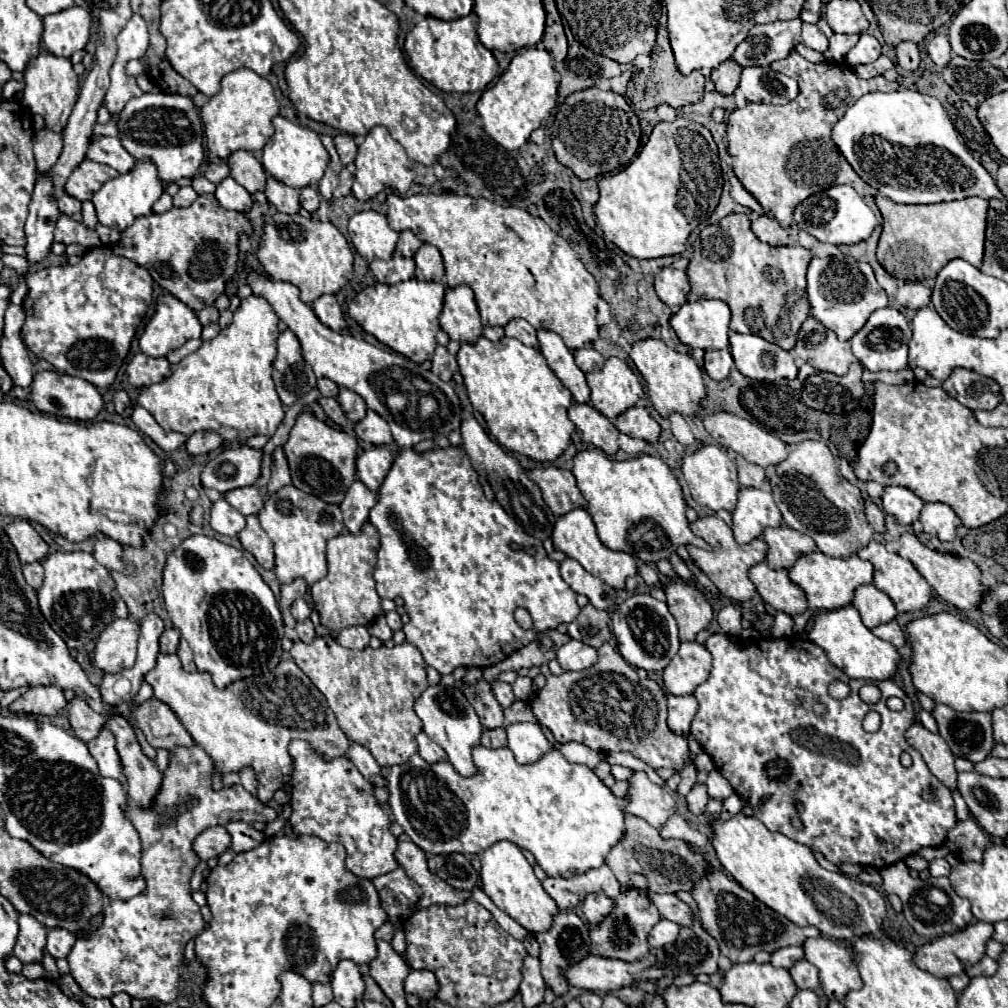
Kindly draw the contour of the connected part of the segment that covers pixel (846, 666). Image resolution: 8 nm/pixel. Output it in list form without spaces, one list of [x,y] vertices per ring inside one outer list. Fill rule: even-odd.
[[[853,605],[835,609],[835,611],[825,611],[815,619],[813,629],[809,631],[809,641],[817,643],[819,647],[823,647],[827,651],[829,661],[841,669],[845,675],[849,675],[851,679],[865,679],[865,681],[885,681],[891,679],[897,673],[897,665],[901,661],[899,651],[875,637],[861,621],[859,611]]]

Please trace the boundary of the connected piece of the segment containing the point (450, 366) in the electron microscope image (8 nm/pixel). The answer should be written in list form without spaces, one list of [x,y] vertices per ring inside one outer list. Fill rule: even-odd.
[[[441,345],[435,349],[435,355],[433,355],[431,363],[433,363],[431,371],[433,371],[439,379],[443,379],[443,381],[451,381],[453,373],[459,369],[459,367],[457,367],[457,361],[455,361],[455,355],[451,355],[451,353],[449,353],[445,347],[441,347]]]

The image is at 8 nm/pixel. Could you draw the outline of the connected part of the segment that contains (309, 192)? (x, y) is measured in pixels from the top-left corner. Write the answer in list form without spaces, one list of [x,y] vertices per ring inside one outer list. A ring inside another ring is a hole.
[[[305,187],[301,189],[301,207],[307,209],[309,213],[315,213],[319,209],[319,191],[315,187]]]

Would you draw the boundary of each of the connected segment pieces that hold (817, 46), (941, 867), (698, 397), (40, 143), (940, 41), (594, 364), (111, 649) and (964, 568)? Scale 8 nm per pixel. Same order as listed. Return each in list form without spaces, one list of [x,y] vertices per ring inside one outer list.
[[[805,23],[803,25],[803,33],[801,33],[801,41],[803,45],[819,51],[819,53],[825,53],[827,47],[829,47],[829,41],[825,37],[823,31],[819,31],[817,25],[811,25],[811,23]]]
[[[938,858],[930,861],[928,869],[932,877],[941,877],[950,874],[951,866],[945,859]]]
[[[647,339],[633,345],[631,359],[637,365],[639,373],[643,375],[649,389],[649,399],[661,417],[667,419],[671,413],[681,413],[683,417],[695,417],[701,411],[701,401],[707,397],[707,391],[703,383],[703,373],[689,355],[673,351],[663,341]]]
[[[47,127],[41,133],[35,133],[35,137],[33,137],[33,151],[35,151],[39,177],[43,173],[47,173],[57,163],[61,149],[63,149],[61,133],[51,133],[51,129],[47,129]]]
[[[935,35],[929,45],[927,45],[927,51],[929,51],[929,57],[931,61],[937,65],[937,67],[947,67],[947,63],[951,61],[951,45],[947,41],[945,35]]]
[[[585,345],[577,351],[573,351],[573,355],[575,355],[575,361],[583,373],[599,371],[605,365],[605,357],[601,353],[597,353],[591,345]]]
[[[115,619],[95,643],[95,667],[103,673],[119,673],[129,669],[137,657],[137,639],[139,625],[133,619]]]
[[[913,533],[901,535],[899,555],[909,559],[915,565],[915,569],[927,579],[927,583],[937,591],[937,595],[947,603],[955,605],[957,609],[977,609],[983,599],[983,593],[987,593],[987,587],[981,583],[981,569],[971,559],[927,549]]]

